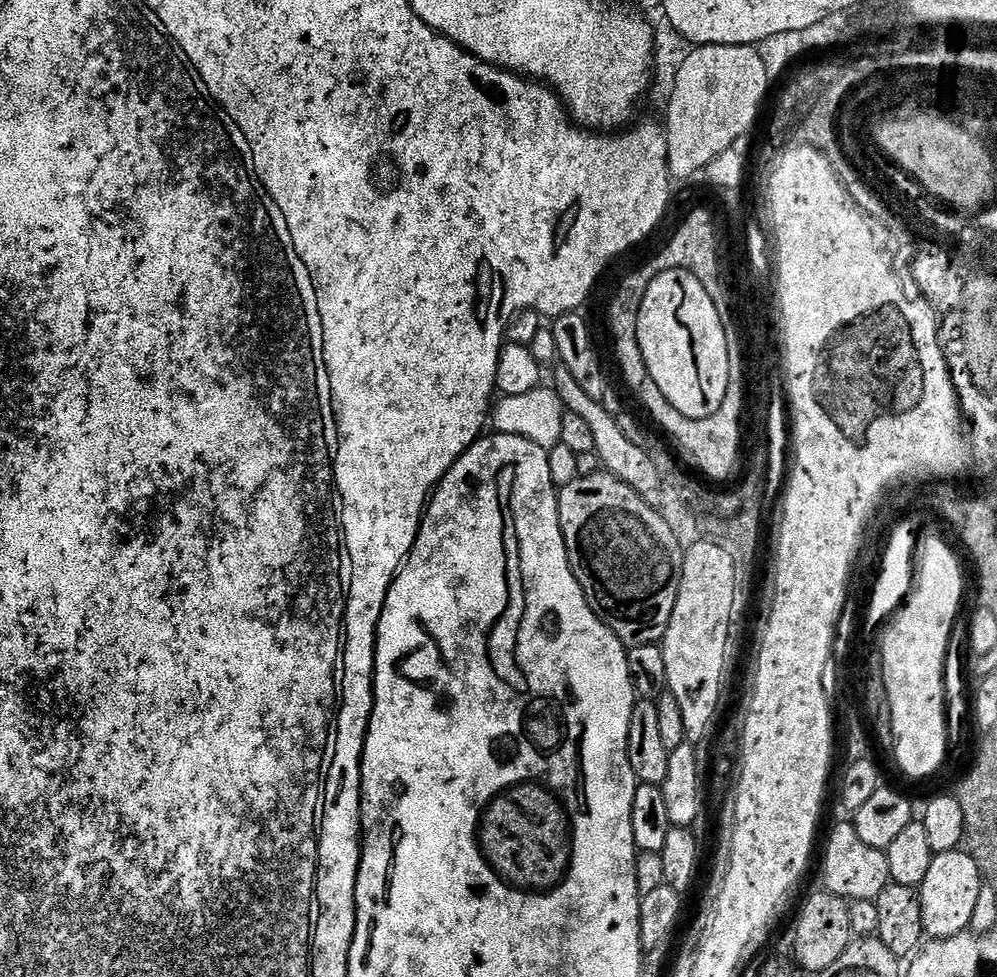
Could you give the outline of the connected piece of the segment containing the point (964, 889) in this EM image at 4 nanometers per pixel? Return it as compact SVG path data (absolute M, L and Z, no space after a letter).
M959 850L937 851L930 862L930 870L926 870L926 878L918 885L918 892L912 895L912 900L920 898L916 916L922 914L924 932L936 940L949 940L960 932L969 931L974 908L978 905L980 882L978 862L969 854Z

